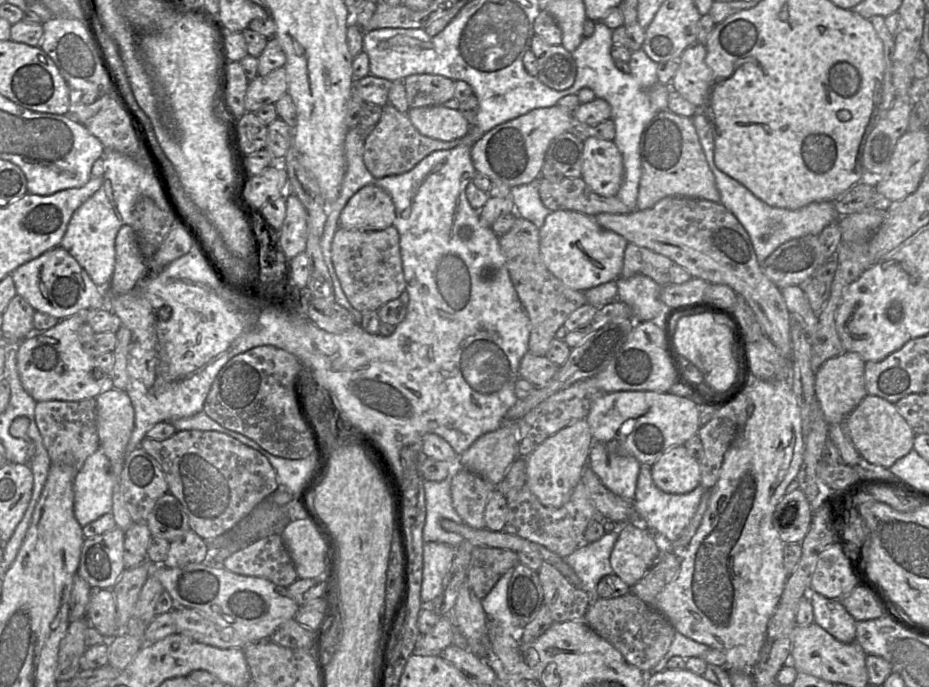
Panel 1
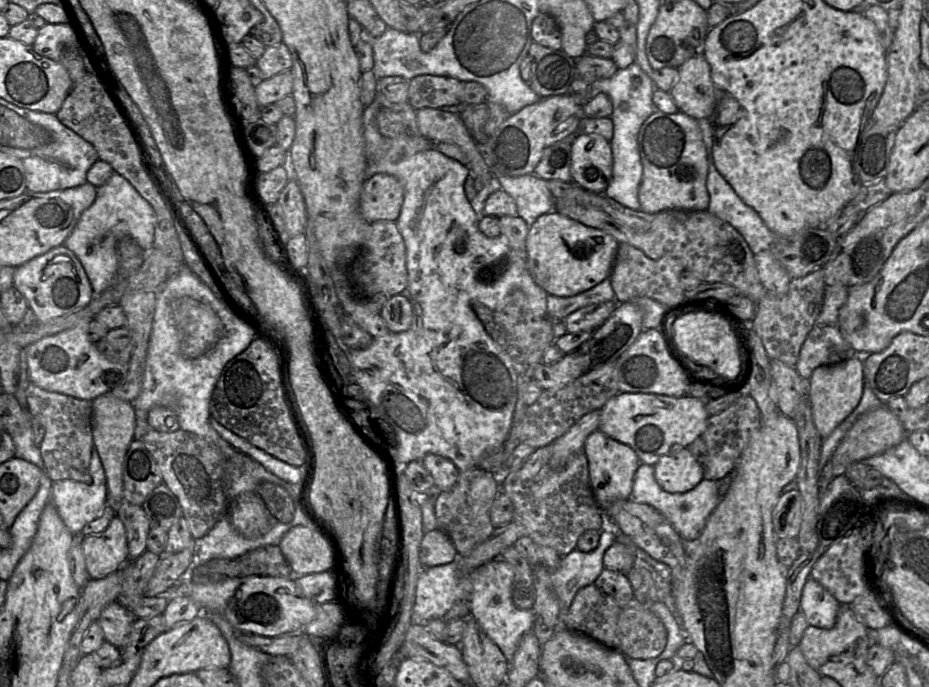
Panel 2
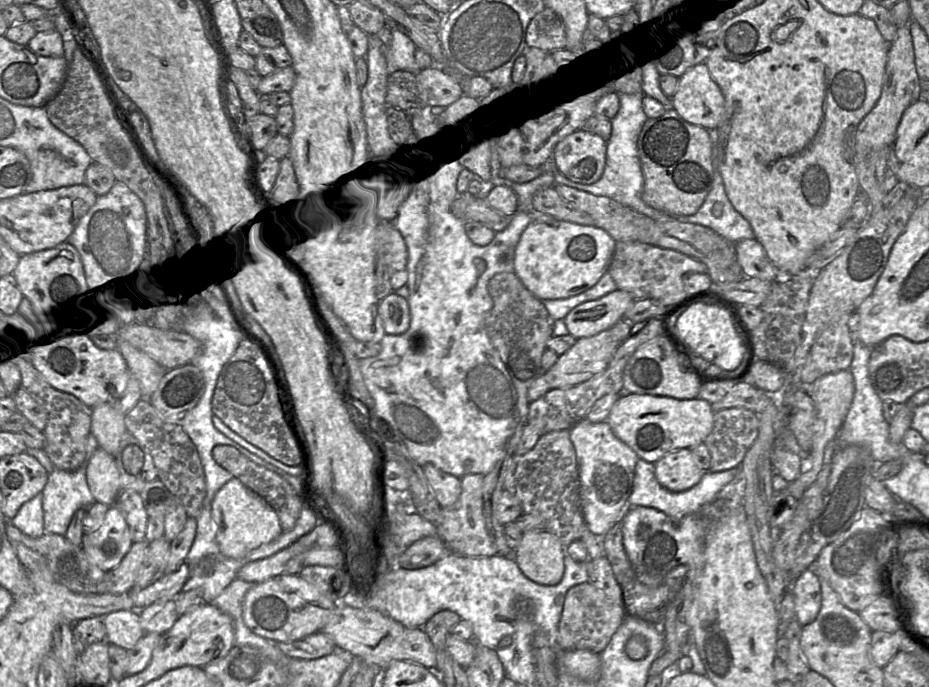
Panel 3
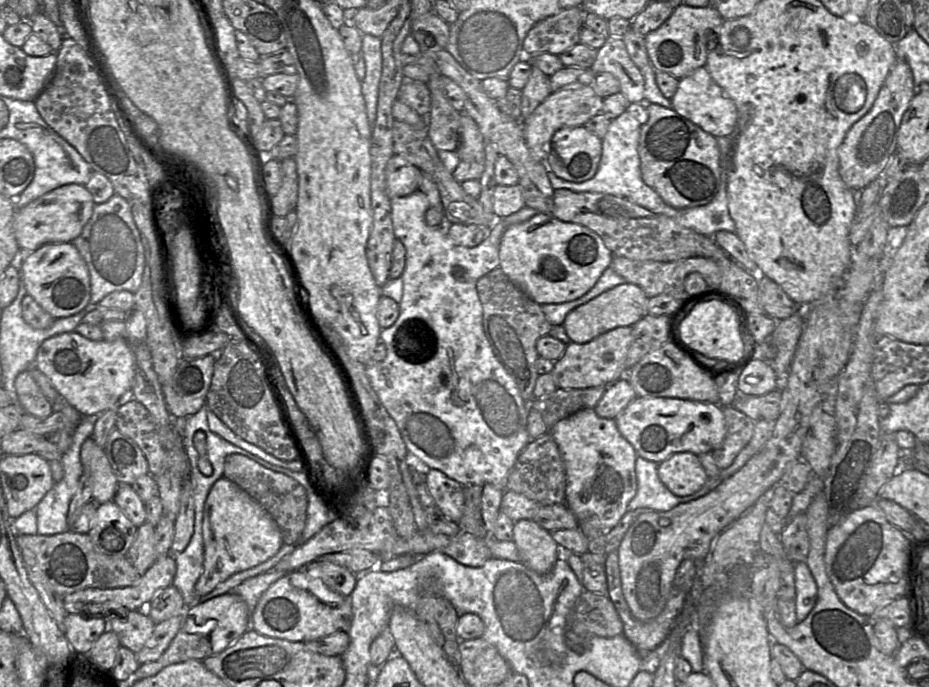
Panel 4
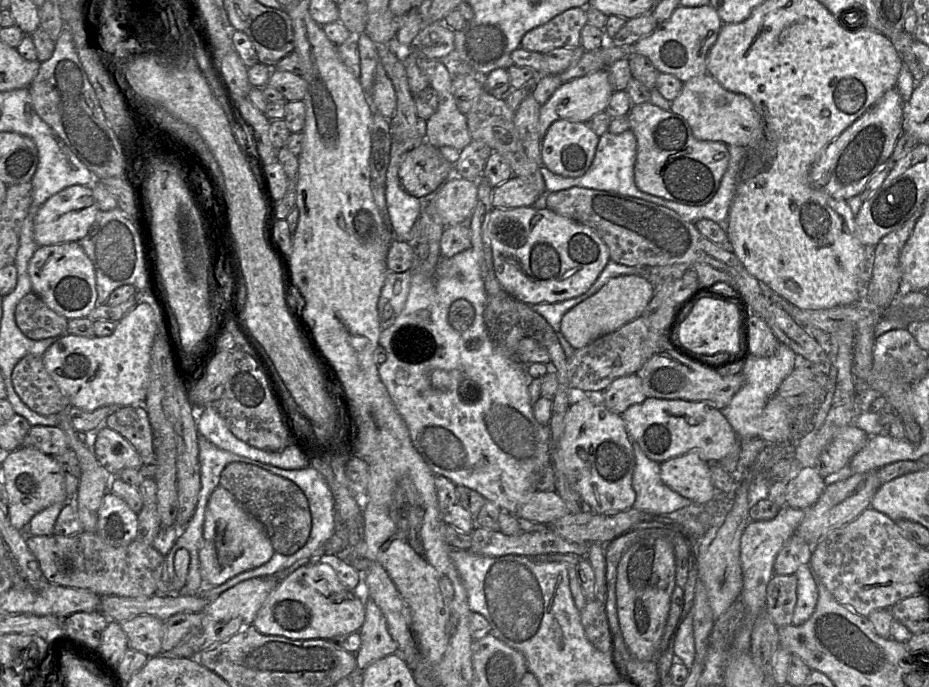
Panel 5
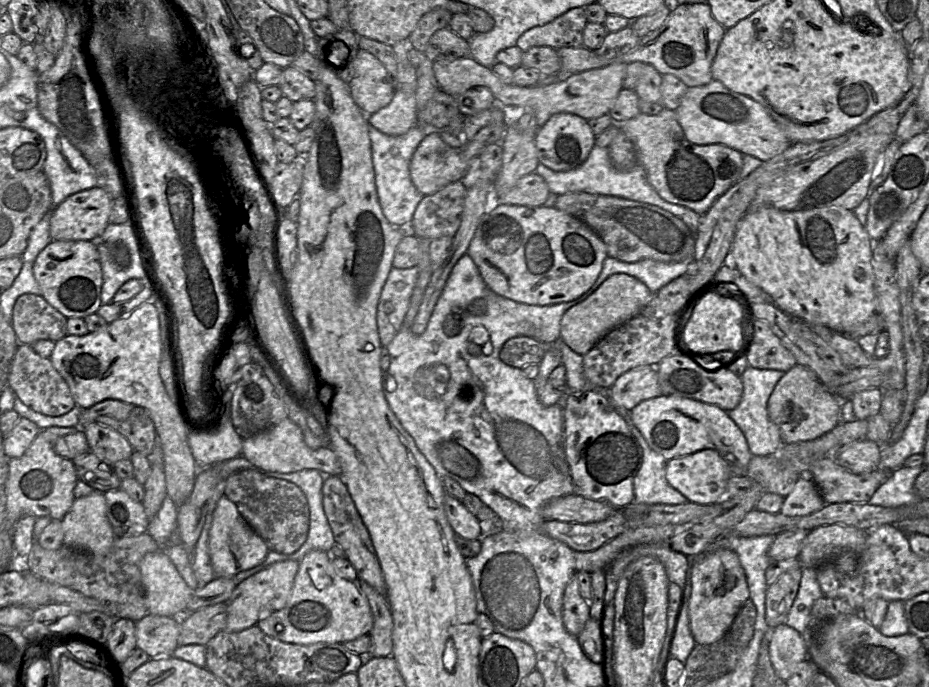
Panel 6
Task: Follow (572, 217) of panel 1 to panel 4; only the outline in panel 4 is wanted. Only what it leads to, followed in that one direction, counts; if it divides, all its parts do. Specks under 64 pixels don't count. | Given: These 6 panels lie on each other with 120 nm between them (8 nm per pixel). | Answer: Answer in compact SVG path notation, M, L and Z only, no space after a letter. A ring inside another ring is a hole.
M539 213L525 222L508 227L499 248L499 268L540 305L580 298L594 287L611 265L612 258L612 252L594 231L546 213Z

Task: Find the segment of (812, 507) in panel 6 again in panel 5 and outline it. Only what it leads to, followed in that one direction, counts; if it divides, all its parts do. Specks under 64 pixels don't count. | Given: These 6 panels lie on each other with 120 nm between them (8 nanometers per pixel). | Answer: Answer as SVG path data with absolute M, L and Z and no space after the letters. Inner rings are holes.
M806 467L787 480L786 506L808 510L822 496L827 479L815 467Z

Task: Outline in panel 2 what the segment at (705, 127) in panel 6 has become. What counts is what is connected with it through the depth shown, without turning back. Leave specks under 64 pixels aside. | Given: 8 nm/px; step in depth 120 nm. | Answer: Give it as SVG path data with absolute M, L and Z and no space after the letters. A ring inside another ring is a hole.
M702 51L678 68L678 79L670 90L670 95L679 112L696 120L711 116L715 102L715 88L710 66Z

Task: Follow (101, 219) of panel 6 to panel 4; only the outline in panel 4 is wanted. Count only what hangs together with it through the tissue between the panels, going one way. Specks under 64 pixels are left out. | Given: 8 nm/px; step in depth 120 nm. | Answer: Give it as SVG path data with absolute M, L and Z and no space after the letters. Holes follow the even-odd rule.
M66 184L16 209L13 232L19 248L32 252L45 244L71 243L90 219L94 205L93 197L85 186Z

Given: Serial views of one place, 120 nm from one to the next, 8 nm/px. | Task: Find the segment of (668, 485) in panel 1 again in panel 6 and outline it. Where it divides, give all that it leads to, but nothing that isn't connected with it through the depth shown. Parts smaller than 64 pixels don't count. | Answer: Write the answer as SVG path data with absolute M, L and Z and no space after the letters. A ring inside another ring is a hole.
M704 449L693 454L667 460L667 482L680 492L688 502L709 505L726 496L727 482L731 476L730 465L712 449Z

